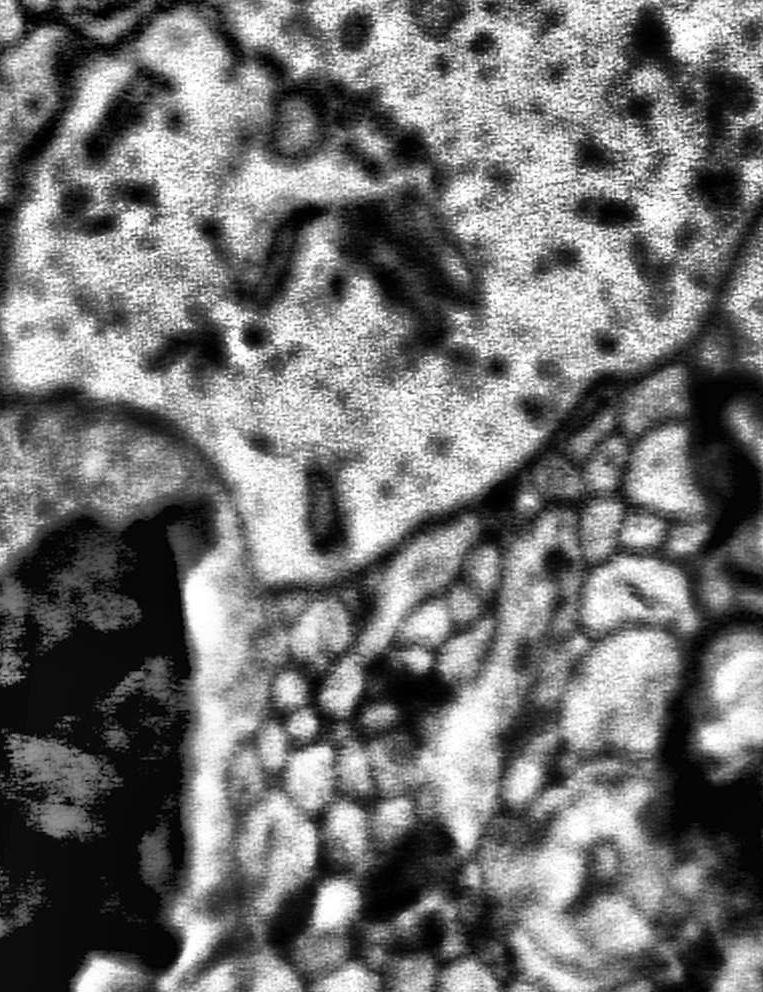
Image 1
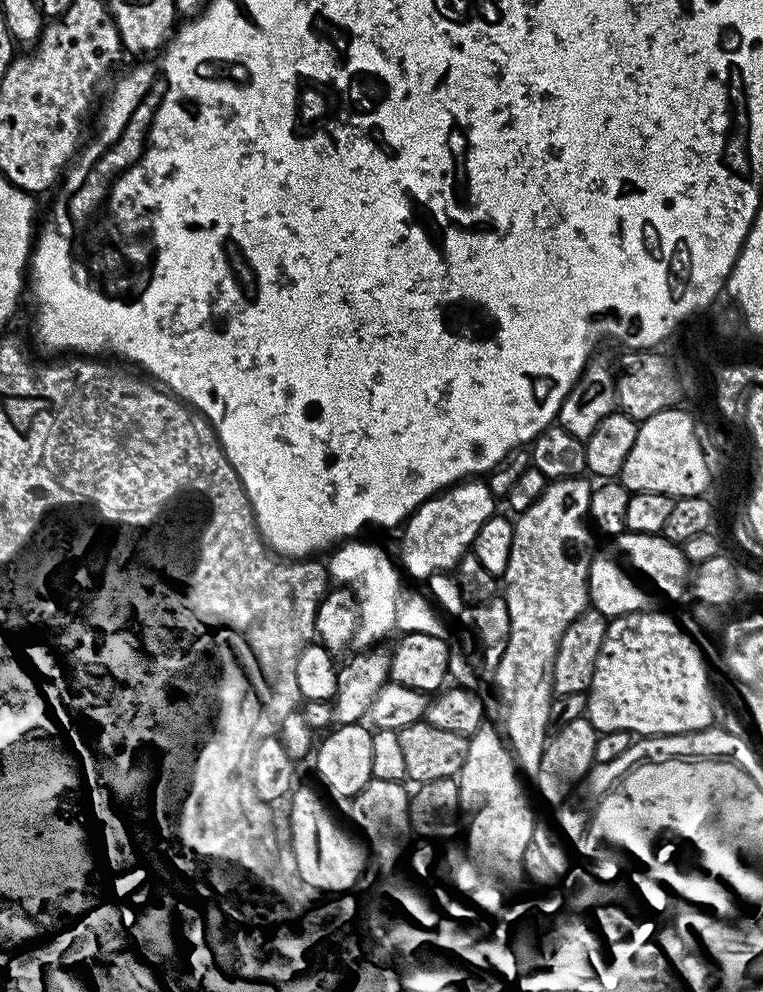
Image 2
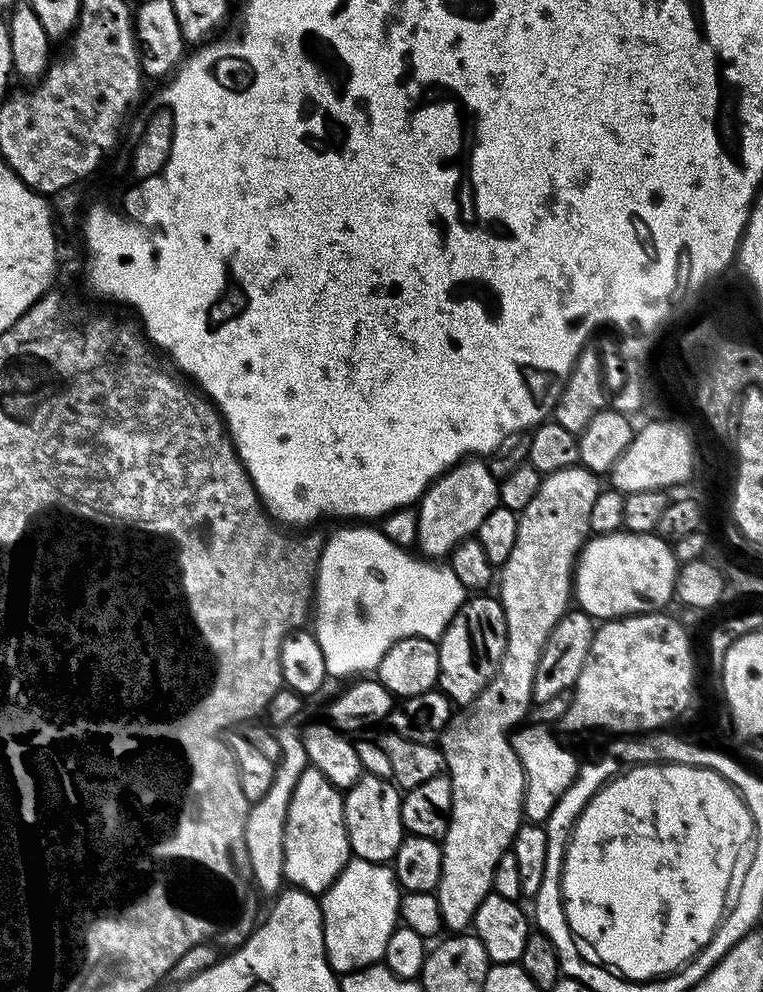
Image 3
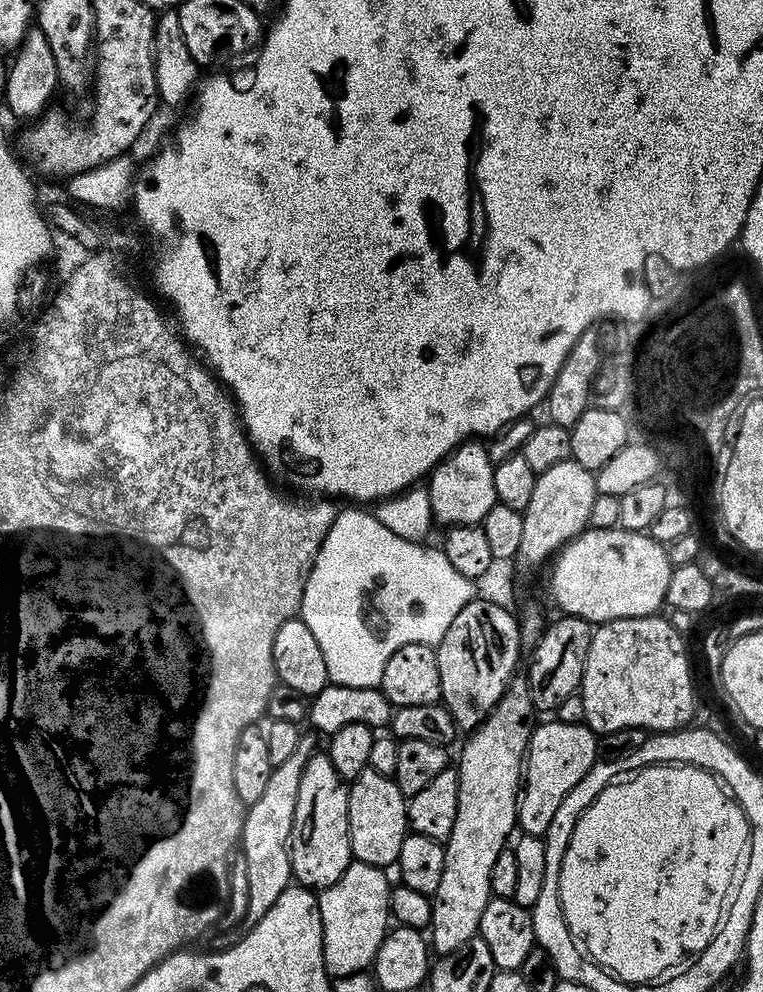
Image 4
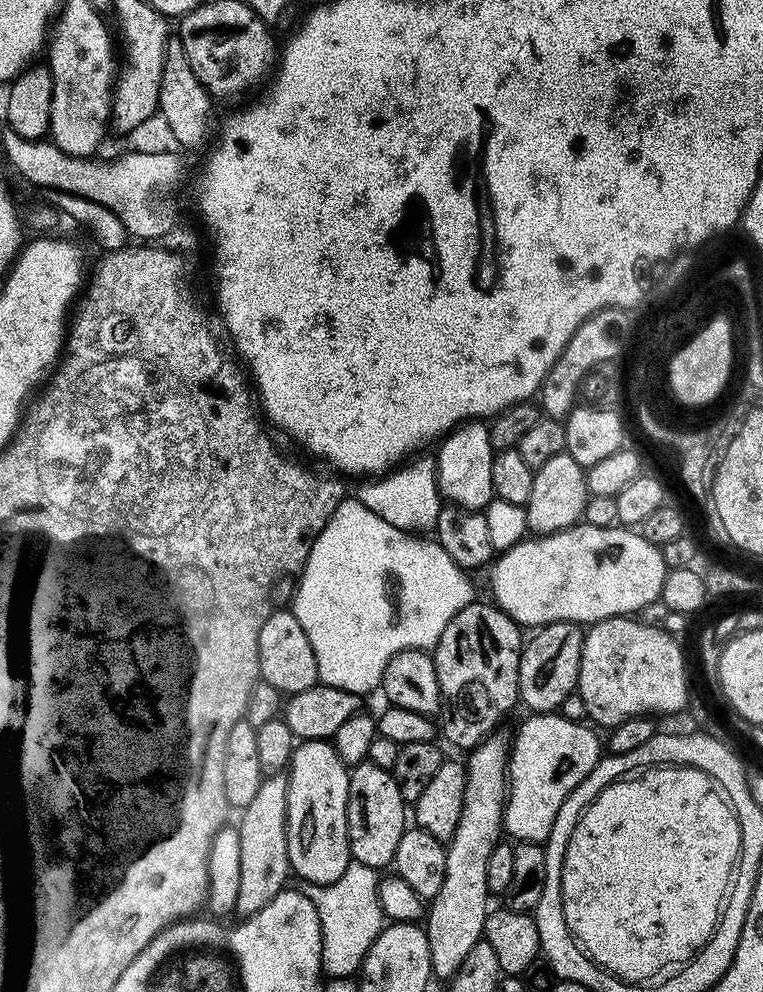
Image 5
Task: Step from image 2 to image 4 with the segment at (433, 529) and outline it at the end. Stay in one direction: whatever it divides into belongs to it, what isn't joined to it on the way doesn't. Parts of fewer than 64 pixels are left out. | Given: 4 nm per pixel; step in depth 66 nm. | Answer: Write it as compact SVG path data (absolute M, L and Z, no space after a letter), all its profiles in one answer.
M480 442L459 444L432 469L426 480L426 489L432 518L437 525L479 525L498 503L494 494L494 465L488 457L487 447Z

